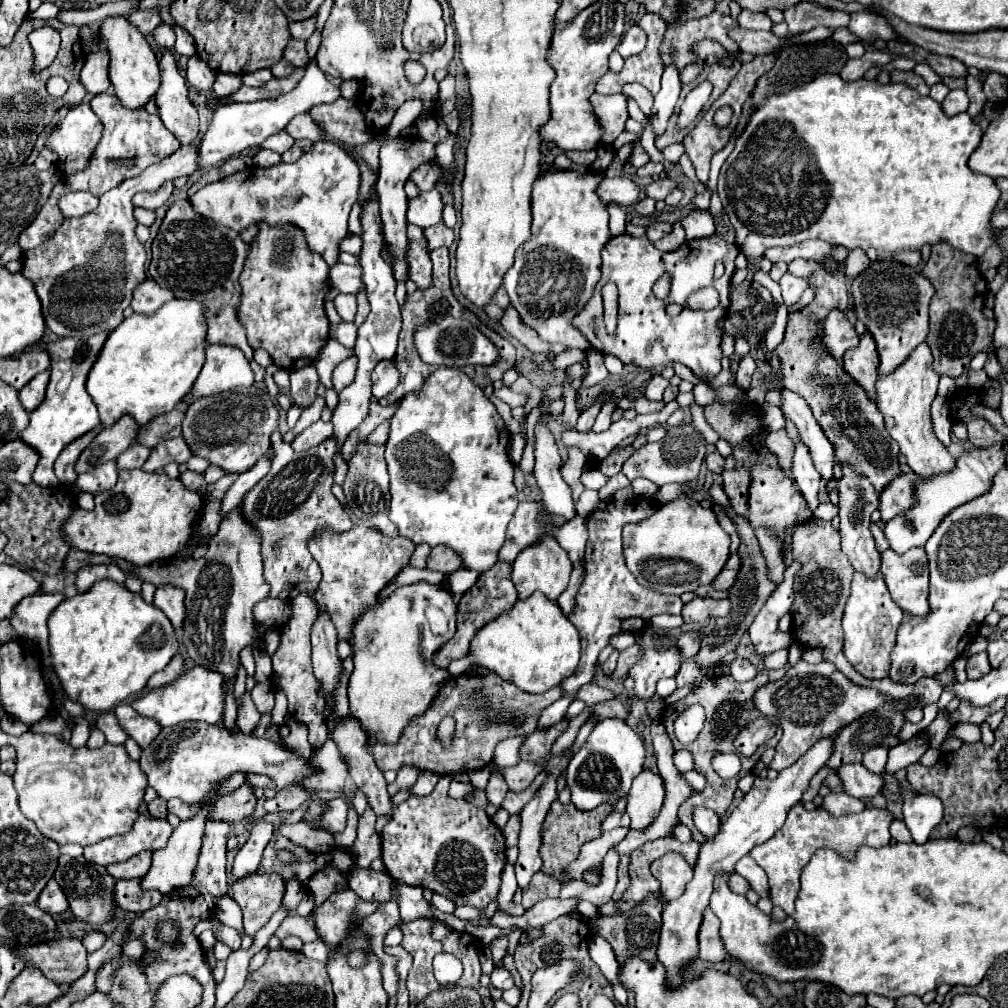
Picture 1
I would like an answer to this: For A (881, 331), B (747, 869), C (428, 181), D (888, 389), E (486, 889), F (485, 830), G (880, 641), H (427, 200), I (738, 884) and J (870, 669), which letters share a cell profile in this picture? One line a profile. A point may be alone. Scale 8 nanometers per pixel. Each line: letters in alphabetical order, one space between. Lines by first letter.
A
B
C
D
E F
G J
H
I

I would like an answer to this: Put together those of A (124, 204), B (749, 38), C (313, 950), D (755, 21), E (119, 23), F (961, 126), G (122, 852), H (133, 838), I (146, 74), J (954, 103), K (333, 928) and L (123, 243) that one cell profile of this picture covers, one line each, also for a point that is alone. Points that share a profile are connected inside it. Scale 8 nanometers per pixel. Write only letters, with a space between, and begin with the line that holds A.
A L
B
C
D
E I
F
G H
J
K

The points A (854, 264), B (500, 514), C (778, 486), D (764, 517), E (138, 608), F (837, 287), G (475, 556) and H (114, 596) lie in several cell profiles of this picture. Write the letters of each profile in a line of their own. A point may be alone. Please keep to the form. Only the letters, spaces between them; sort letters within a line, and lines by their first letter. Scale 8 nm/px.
A
B G
C D
E H
F

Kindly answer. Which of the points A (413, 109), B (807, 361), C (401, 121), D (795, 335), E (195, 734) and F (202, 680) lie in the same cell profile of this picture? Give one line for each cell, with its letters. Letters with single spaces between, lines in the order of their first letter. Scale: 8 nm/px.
A C
B D
E
F

